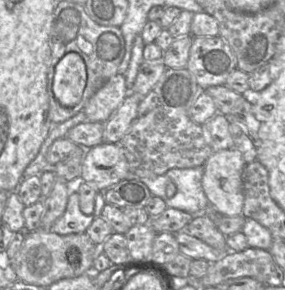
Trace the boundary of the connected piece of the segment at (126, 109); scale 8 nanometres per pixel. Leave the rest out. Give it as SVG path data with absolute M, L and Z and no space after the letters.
M128 89L128 95L124 101L104 122L103 143L120 143L136 118L138 106L143 97Z

